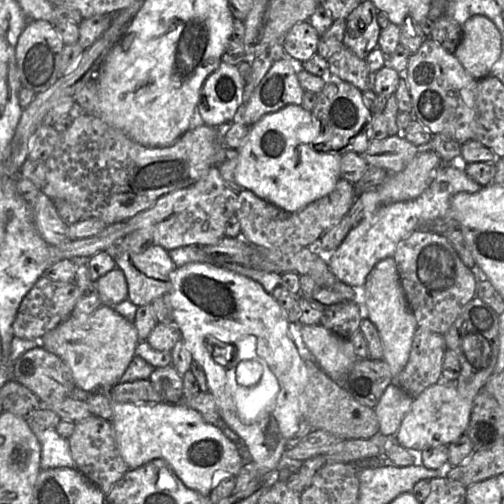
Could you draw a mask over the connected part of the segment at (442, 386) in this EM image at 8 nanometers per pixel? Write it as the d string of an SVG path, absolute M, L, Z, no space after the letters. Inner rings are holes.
M439 381L413 399L408 413L404 416L395 434L397 442L407 450L423 451L426 448L449 445L467 430L474 399L463 397L457 390L456 381Z

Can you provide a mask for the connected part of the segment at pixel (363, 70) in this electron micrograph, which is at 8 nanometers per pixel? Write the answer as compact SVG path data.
M342 45L328 59L328 74L337 76L360 91L374 90L373 73L370 72L365 59L359 58L351 50Z

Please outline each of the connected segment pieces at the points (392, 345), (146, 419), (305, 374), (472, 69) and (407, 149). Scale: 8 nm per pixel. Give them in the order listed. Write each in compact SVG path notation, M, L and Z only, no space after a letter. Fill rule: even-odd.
M387 257L374 266L362 287L362 297L368 318L381 336L383 360L388 364L394 382L408 362L413 336L418 325L405 297L393 257Z
M109 391L105 395L111 401L111 423L120 453L129 470L139 468L154 459L163 459L187 488L209 497L221 478L235 477L243 466L245 454L240 452L239 445L229 439L218 426L207 423L199 412L184 403L120 403L110 398Z
M192 262L181 267L176 267L170 274L171 289L168 292L170 304L172 307L173 325L180 332L180 339L191 353L193 361L199 364L203 369L208 385L208 391L214 396L216 405L219 410L220 419L233 430L242 442L243 448L247 450L247 458L254 461L261 468L261 479L269 476L271 472L275 472L277 465L286 448L287 440L297 431L301 420L306 421L313 429L325 430L341 439L368 439L379 431L379 422L375 414L374 408L368 407L357 401L346 390L332 380L320 367L314 359L303 360L300 353L291 339L288 331L289 321L285 318L285 313L278 305L274 297L265 291L257 281L242 276L233 271L227 270L211 263ZM209 336L214 336L226 344L234 346L232 359L227 364L222 365L215 362L211 353L213 349L207 344Z
M474 15L462 25L462 38L454 53L476 80L490 75L501 55L501 34L483 15Z
M402 135L387 136L382 140L372 140L368 149L361 154L369 166L377 166L388 173L404 170L419 153Z

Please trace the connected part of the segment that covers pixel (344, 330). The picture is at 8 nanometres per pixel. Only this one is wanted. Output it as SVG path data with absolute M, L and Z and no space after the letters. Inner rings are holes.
M344 300L326 306L319 323L335 334L349 339L359 329L361 316L356 302Z

